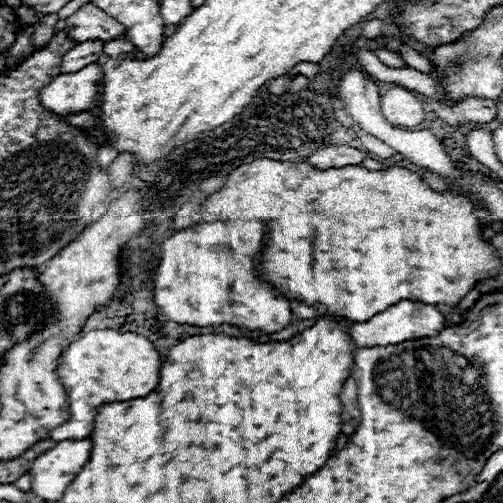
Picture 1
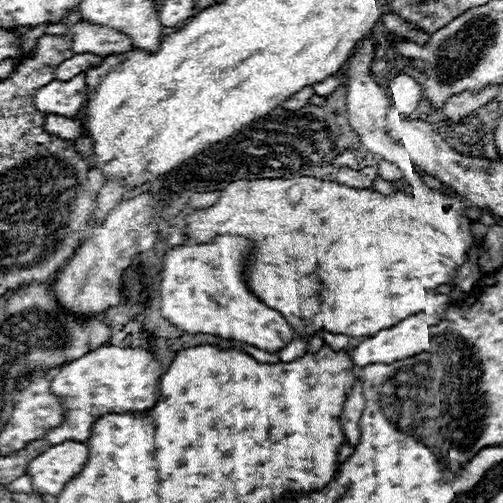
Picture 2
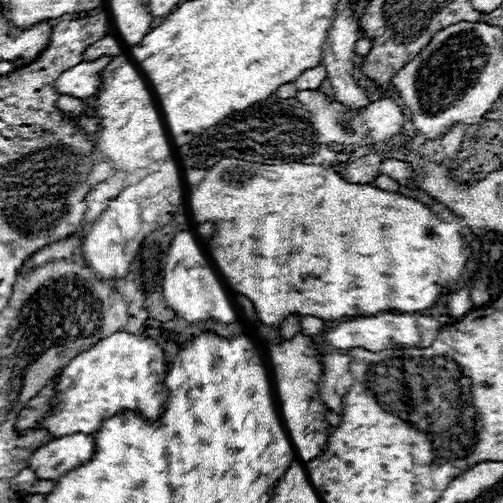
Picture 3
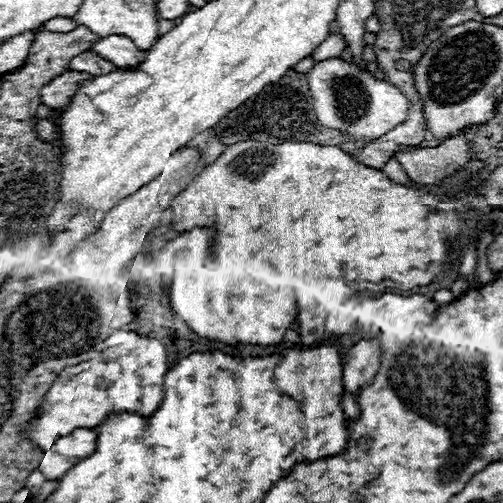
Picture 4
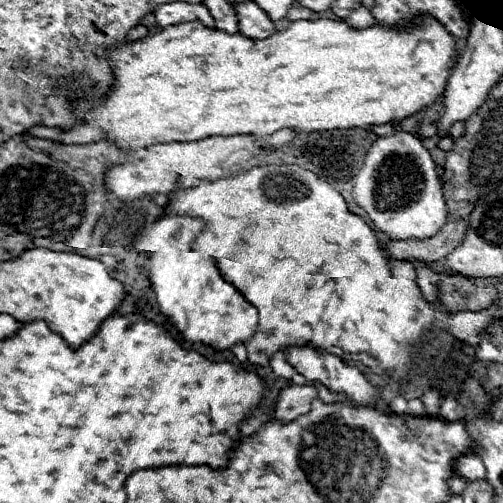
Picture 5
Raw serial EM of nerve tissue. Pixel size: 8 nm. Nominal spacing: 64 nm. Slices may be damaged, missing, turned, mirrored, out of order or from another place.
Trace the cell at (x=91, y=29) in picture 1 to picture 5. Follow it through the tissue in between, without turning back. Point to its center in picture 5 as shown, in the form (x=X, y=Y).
(x=255, y=25)

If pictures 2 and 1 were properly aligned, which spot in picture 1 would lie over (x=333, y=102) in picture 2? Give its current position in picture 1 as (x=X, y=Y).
(x=326, y=84)

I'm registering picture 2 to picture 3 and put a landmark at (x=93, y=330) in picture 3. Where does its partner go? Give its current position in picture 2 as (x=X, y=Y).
(x=78, y=348)

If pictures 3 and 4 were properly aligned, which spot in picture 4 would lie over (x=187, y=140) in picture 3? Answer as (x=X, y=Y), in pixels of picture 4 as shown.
(x=203, y=127)

